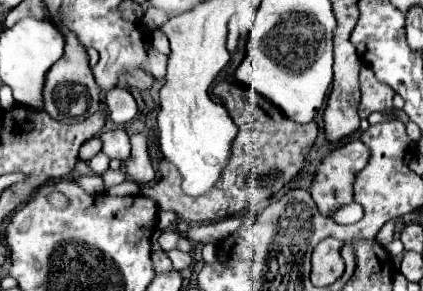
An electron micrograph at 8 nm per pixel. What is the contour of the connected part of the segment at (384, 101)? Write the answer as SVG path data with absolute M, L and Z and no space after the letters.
M362 64L360 68L360 92L362 92L362 100L358 106L358 114L362 120L366 120L372 112L386 112L392 108L394 90L378 82L368 64Z

